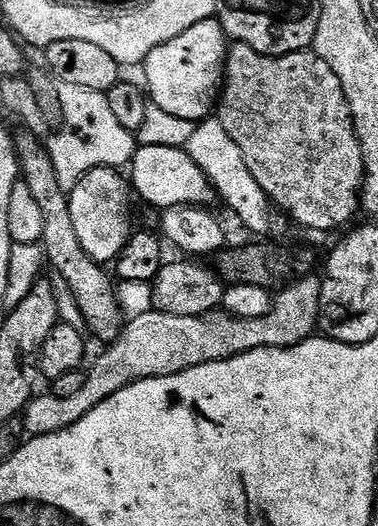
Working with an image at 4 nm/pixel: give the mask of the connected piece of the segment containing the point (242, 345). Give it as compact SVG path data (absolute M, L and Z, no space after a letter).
M317 276L299 277L277 290L268 315L260 315L260 319L240 319L225 311L208 313L205 317L181 317L157 311L131 317L123 324L122 334L103 348L106 350L95 359L94 366L92 361L84 387L80 387L76 395L68 399L53 395L35 396L20 420L30 437L52 435L56 431L64 431L64 427L72 427L72 423L80 423L80 419L104 403L104 399L116 395L116 391L124 391L124 387L137 381L176 375L204 363L227 361L257 349L296 347L315 336L321 290L322 282Z

